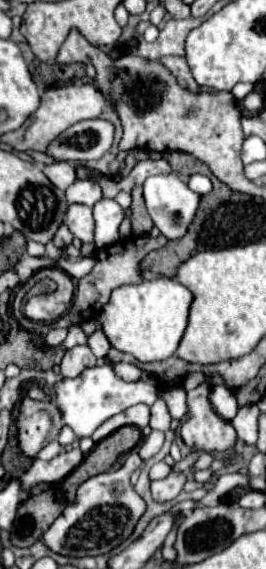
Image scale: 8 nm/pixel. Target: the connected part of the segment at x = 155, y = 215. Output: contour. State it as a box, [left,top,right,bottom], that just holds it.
[143,174,201,240]

